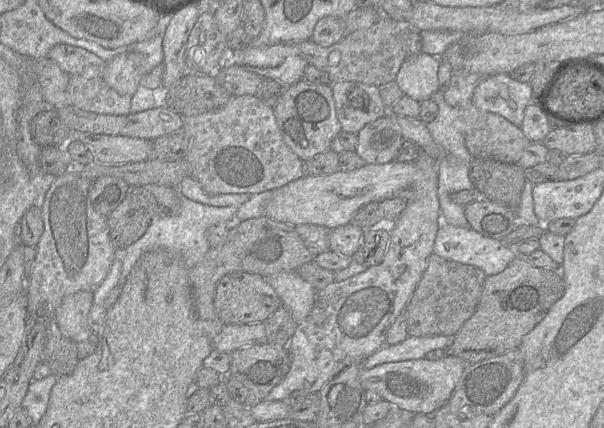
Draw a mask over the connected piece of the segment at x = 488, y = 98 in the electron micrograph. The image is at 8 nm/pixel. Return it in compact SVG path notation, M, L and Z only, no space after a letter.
M507 73L483 79L472 101L479 111L499 114L521 129L526 107L536 102L530 83L516 81Z

